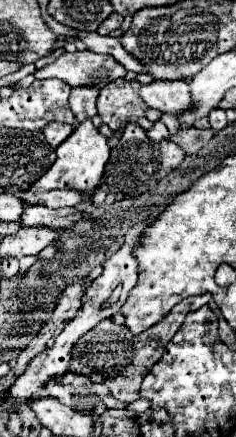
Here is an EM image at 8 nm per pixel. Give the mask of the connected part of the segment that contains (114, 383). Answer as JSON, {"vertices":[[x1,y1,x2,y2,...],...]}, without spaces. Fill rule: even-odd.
{"vertices":[[198,295,198,297,182,299,160,323,148,327,140,335,130,333,130,329,124,325,116,325,112,319,100,321,94,329,90,329,90,333,84,333,78,339,78,343,74,345,74,353,70,359,70,371,78,373,78,375,86,375,90,381,108,387,110,393,124,403,140,399,138,391,140,391,140,383,142,383,146,371,150,371,150,367,162,357,166,343,180,329,186,315,194,309,200,309,202,305,210,303,210,299,212,299,212,295]]}

